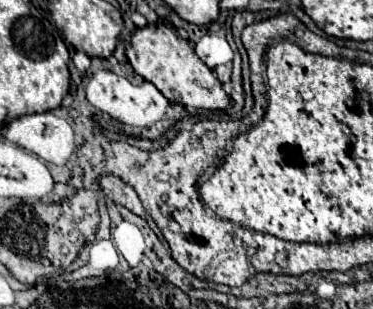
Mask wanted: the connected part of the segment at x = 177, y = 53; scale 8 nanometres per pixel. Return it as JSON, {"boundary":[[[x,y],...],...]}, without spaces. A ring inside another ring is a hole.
{"boundary":[[[167,23],[147,25],[137,29],[131,37],[131,45],[126,48],[127,59],[133,71],[143,79],[151,81],[171,103],[195,109],[229,109],[233,99],[225,93],[217,75],[197,57],[187,39],[183,39],[175,27]]]}

